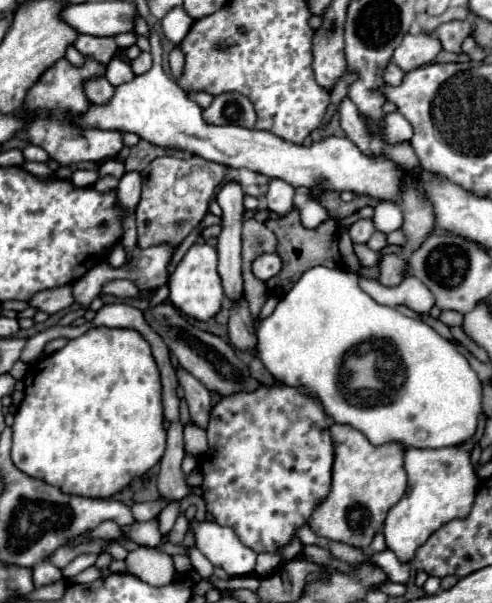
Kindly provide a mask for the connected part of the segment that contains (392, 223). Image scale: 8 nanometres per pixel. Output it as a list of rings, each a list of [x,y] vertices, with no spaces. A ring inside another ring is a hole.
[[[384,200],[380,202],[376,208],[374,208],[374,226],[378,232],[394,232],[402,226],[402,210],[396,202],[390,202],[390,200]]]

